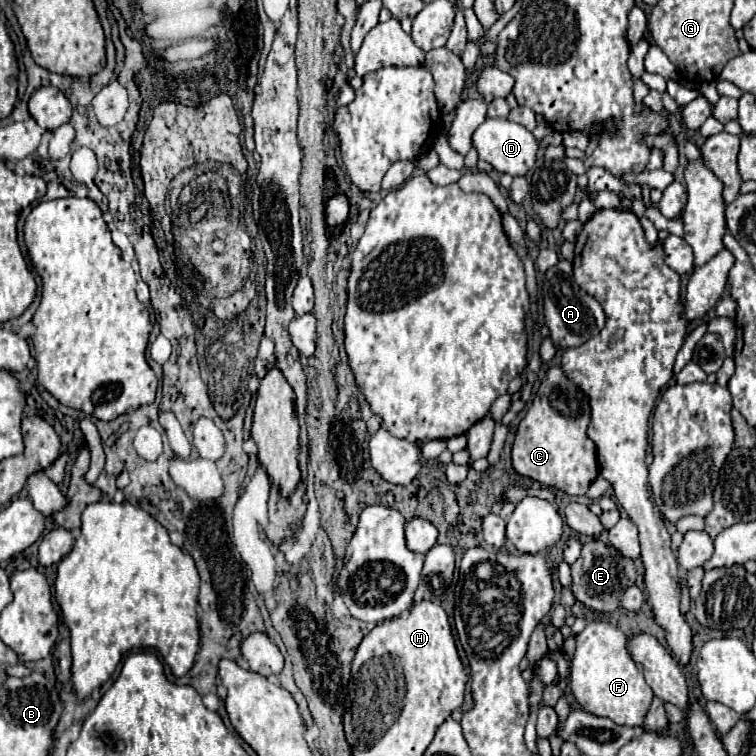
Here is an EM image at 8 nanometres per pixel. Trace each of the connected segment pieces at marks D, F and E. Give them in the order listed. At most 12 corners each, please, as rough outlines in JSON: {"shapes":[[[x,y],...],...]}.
{"shapes":[[[485,119],[473,133],[479,159],[525,175],[539,143],[509,119]],[[605,621],[577,635],[569,685],[585,713],[643,725],[651,687]],[[601,539],[571,565],[571,591],[593,611],[619,609],[635,561]]]}

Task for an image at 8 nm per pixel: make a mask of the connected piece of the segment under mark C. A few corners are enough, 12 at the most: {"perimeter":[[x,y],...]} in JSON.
{"perimeter":[[545,373],[513,469],[571,497],[599,475],[589,397]]}

